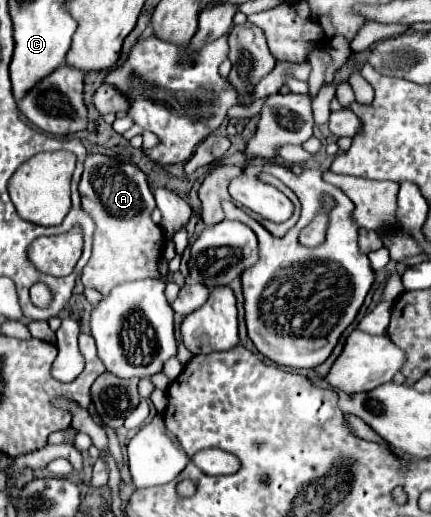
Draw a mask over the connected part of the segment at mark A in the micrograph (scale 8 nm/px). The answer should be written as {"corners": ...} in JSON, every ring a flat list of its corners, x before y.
{"corners":[[88,153,84,175,80,179,80,195,82,207,88,209,96,223,92,257,82,273,84,287,92,287,102,295,108,295,116,285,126,281,148,277,162,279,156,263,164,247,164,233,150,219,156,203,146,175,132,163,120,163,106,155]]}

